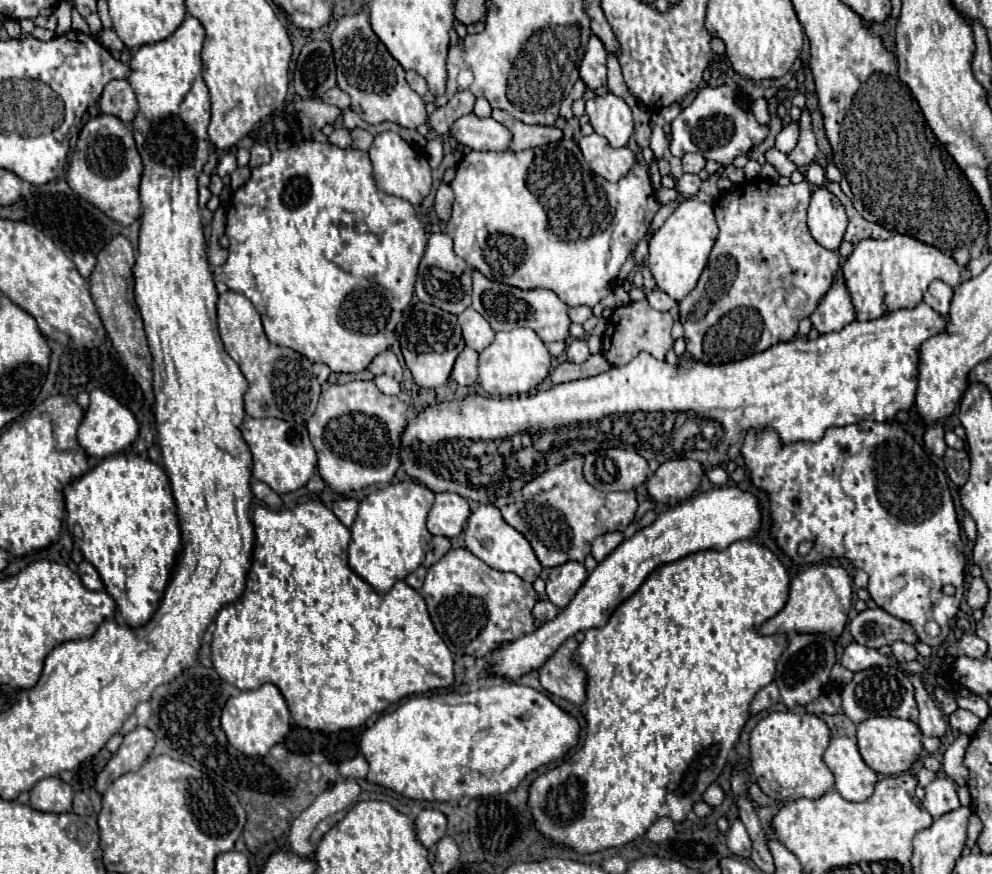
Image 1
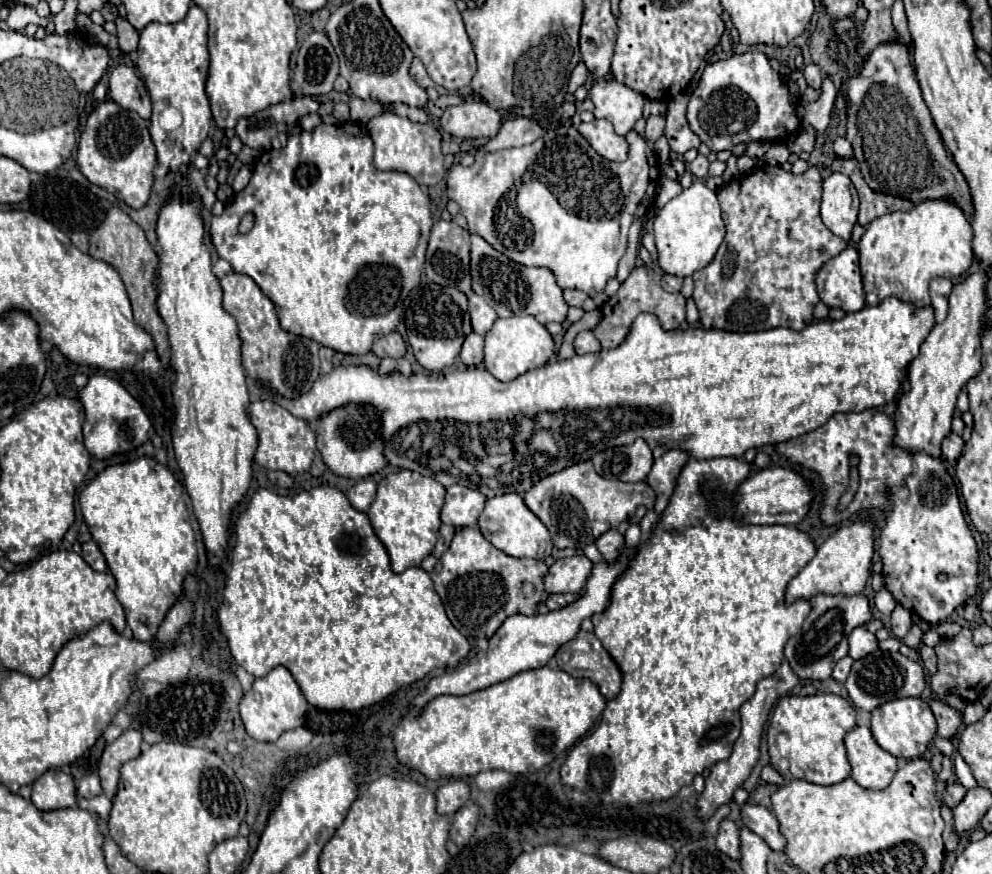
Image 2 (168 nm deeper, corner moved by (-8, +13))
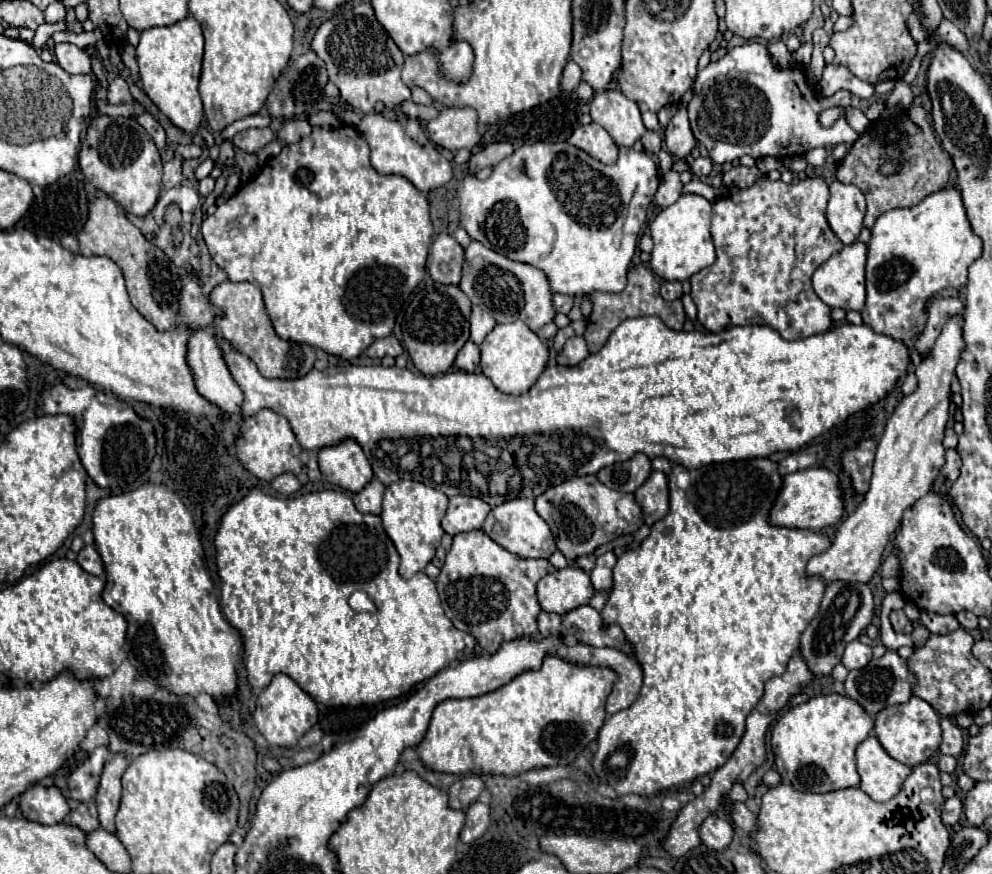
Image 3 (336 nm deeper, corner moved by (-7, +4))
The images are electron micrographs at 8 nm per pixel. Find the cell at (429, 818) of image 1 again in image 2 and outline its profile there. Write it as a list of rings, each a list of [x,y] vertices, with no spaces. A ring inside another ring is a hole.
[[[451,780],[441,786],[437,792],[437,812],[439,814],[455,814],[461,806],[465,806],[471,798],[471,786],[465,780]]]

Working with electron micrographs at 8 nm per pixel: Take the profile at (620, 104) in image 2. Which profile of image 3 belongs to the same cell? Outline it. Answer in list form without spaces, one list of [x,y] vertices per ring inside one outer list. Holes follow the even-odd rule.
[[[606,89],[590,101],[592,121],[604,127],[618,147],[632,147],[646,131],[638,105],[618,89]]]

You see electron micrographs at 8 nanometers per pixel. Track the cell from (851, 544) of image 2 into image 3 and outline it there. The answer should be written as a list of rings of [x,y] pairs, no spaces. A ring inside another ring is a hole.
[[[954,315],[948,319],[948,323],[944,325],[940,337],[936,339],[932,351],[922,359],[922,363],[916,367],[916,379],[918,379],[918,389],[914,393],[910,393],[908,397],[904,397],[898,407],[894,409],[892,417],[886,423],[886,429],[882,433],[882,439],[878,443],[878,451],[876,451],[876,461],[874,461],[874,473],[872,473],[872,483],[868,493],[864,495],[860,507],[836,529],[834,541],[830,545],[830,549],[826,549],[820,555],[814,555],[808,561],[806,567],[806,575],[808,577],[820,577],[826,583],[832,581],[844,581],[844,583],[868,583],[874,575],[874,571],[880,567],[880,559],[882,553],[892,537],[892,533],[900,527],[902,521],[902,513],[912,507],[912,503],[916,503],[920,497],[924,497],[934,479],[938,477],[942,465],[944,465],[944,431],[946,431],[946,423],[950,419],[950,385],[954,381],[954,373],[956,373],[956,365],[962,359],[962,353],[966,349],[966,343],[962,339],[962,315]]]

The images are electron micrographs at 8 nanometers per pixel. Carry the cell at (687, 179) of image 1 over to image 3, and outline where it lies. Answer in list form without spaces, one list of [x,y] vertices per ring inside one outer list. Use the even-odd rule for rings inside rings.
[[[698,157],[698,159],[690,165],[690,171],[692,171],[692,175],[696,175],[696,177],[700,177],[700,179],[706,179],[706,177],[710,175],[710,171],[712,171],[712,163],[710,163],[710,159],[706,159],[706,157]]]

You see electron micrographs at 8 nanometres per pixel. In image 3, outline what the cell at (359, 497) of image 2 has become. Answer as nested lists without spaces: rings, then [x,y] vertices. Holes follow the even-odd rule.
[[[372,479],[362,491],[354,493],[352,499],[360,513],[378,515],[382,511],[382,495],[384,495],[384,485],[378,479]]]

